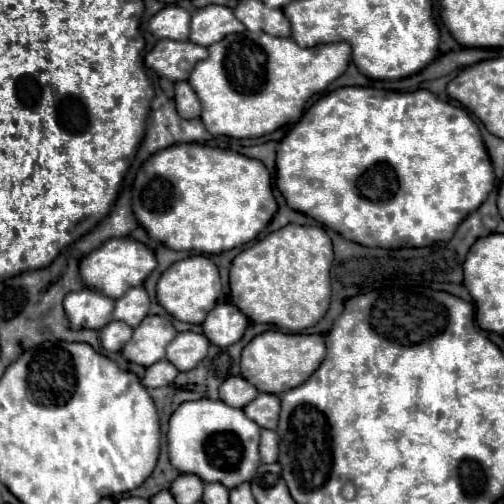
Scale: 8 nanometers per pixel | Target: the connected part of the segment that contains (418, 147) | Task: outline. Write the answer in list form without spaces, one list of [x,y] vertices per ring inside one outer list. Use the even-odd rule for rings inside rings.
[[[344,86],[344,88],[338,88],[338,90],[322,96],[320,100],[316,100],[306,110],[302,120],[298,124],[294,124],[294,128],[282,138],[282,142],[278,144],[278,156],[276,156],[276,186],[292,210],[298,210],[298,212],[318,220],[320,224],[336,230],[346,240],[352,240],[356,244],[370,246],[370,248],[374,248],[374,246],[378,246],[378,248],[412,248],[412,246],[426,246],[426,244],[450,240],[458,228],[458,224],[470,212],[478,210],[478,206],[484,202],[484,198],[492,190],[494,170],[492,170],[492,162],[486,152],[486,146],[482,142],[480,130],[464,108],[446,102],[446,132],[442,132],[442,128],[434,128],[434,116],[430,116],[430,112],[422,112],[422,116],[414,116],[414,104],[410,104],[410,92],[378,90],[378,88],[364,88],[364,86]]]

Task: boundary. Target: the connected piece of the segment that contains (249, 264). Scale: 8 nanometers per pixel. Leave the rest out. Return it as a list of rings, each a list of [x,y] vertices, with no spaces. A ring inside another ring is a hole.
[[[288,224],[242,250],[230,268],[230,300],[250,320],[274,324],[286,332],[314,326],[328,310],[332,242],[320,226]]]

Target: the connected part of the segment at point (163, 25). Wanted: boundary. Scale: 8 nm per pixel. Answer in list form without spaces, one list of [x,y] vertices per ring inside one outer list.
[[[166,6],[156,16],[152,16],[148,30],[156,38],[186,40],[190,36],[190,14],[180,6]]]

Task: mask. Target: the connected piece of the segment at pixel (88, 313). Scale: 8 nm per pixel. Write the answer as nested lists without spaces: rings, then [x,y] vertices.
[[[82,288],[78,292],[66,294],[64,310],[68,314],[68,322],[72,328],[100,330],[112,320],[114,300],[102,296],[102,292],[98,290]]]

